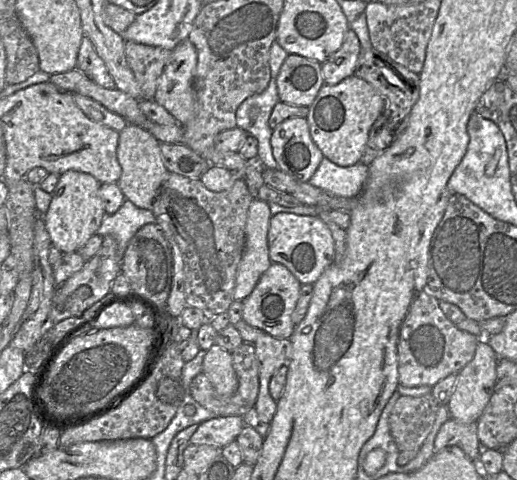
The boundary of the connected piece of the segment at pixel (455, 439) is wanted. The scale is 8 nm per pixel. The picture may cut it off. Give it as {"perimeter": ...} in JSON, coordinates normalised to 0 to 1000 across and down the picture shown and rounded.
{"perimeter":[[[872,869],[851,890],[839,927],[841,942],[865,929],[886,929],[921,965],[934,938],[925,913],[923,879],[901,883]]]}

